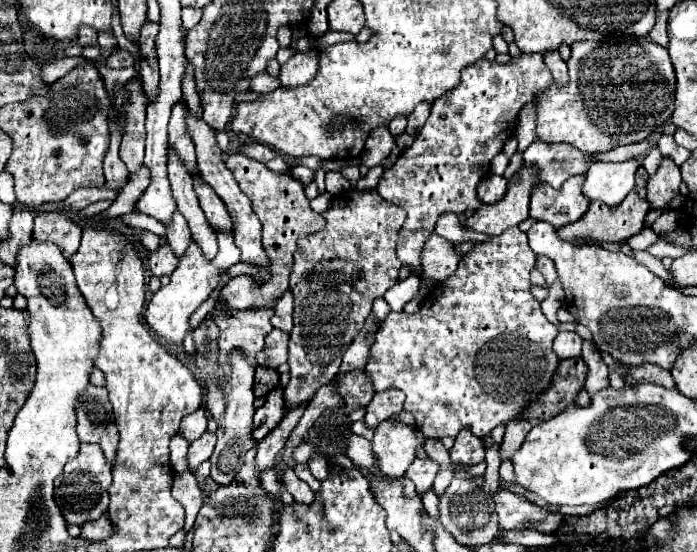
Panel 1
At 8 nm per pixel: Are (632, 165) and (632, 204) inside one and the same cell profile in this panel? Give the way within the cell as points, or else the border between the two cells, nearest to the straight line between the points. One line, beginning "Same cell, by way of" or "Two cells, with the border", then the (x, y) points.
Two cells, with the border (591, 201), (599, 200), (604, 202), (604, 204), (608, 204), (609, 207), (616, 207), (616, 204), (620, 204), (631, 191), (636, 190)

